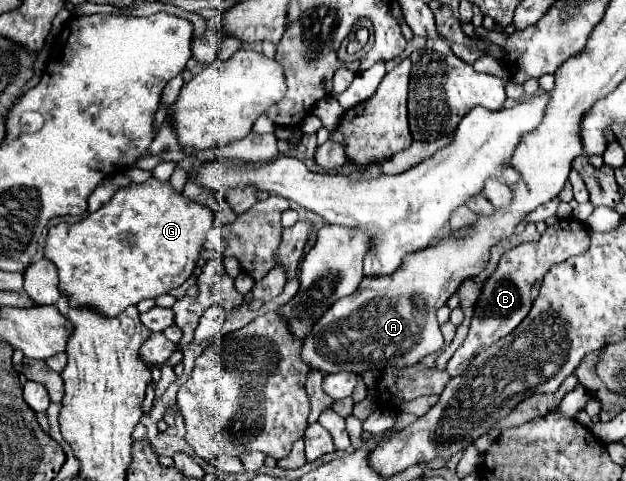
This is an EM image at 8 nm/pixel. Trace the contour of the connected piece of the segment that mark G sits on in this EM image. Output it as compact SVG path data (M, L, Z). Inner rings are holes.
M150 178L144 184L130 184L128 188L118 190L108 204L104 204L96 212L88 214L84 220L80 220L76 224L58 224L58 226L50 228L50 232L46 236L46 246L44 246L44 258L50 260L58 268L58 280L60 280L58 282L58 290L68 298L68 306L72 306L72 308L90 308L90 310L94 310L94 312L98 312L102 316L114 318L120 312L124 312L128 306L136 306L140 300L156 298L160 294L168 294L172 288L178 288L180 284L184 284L192 276L192 270L194 270L196 260L198 260L198 254L200 254L200 250L202 250L202 246L206 242L206 234L210 232L212 226L214 226L214 214L206 206L200 206L196 202L186 200L182 194L172 190L170 182L160 182L156 178Z

